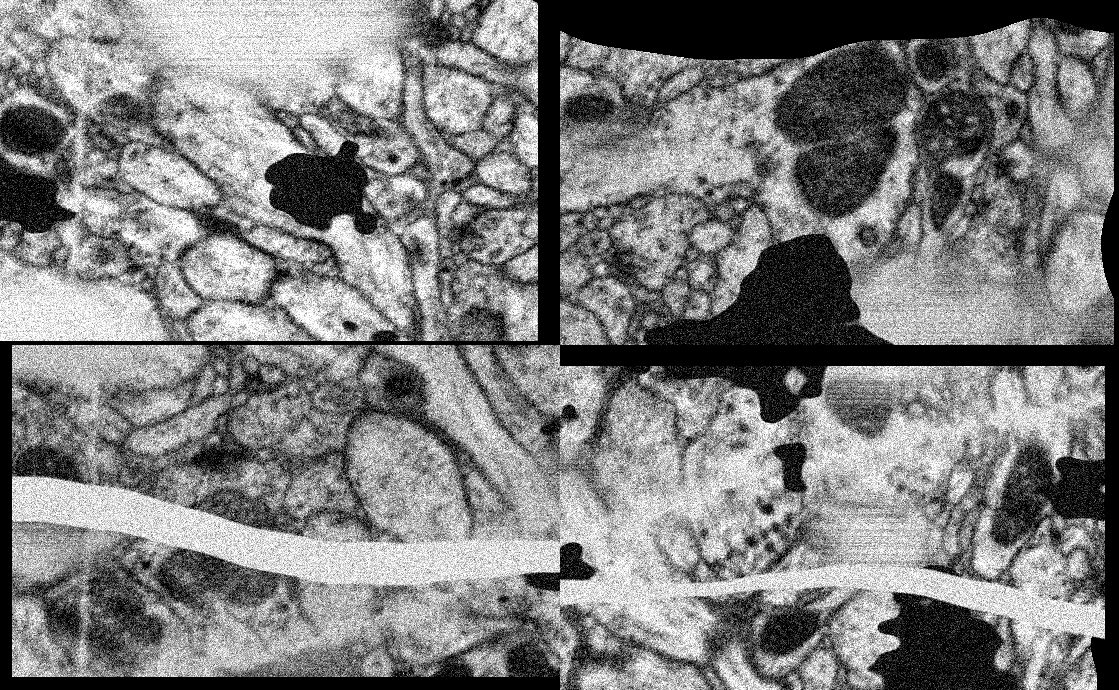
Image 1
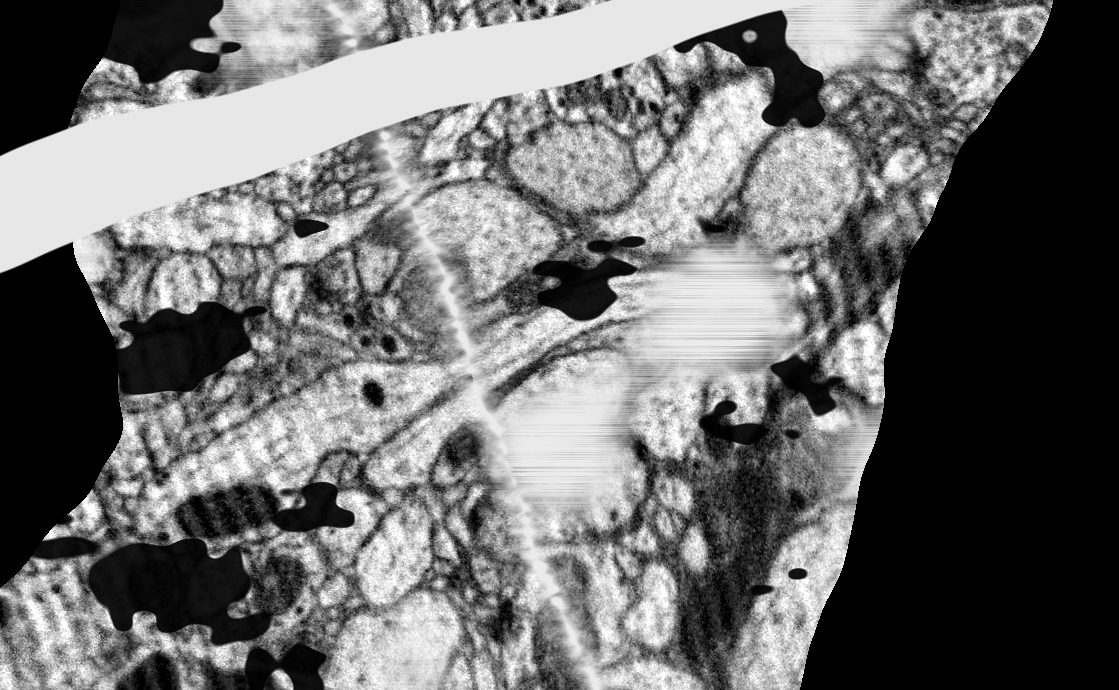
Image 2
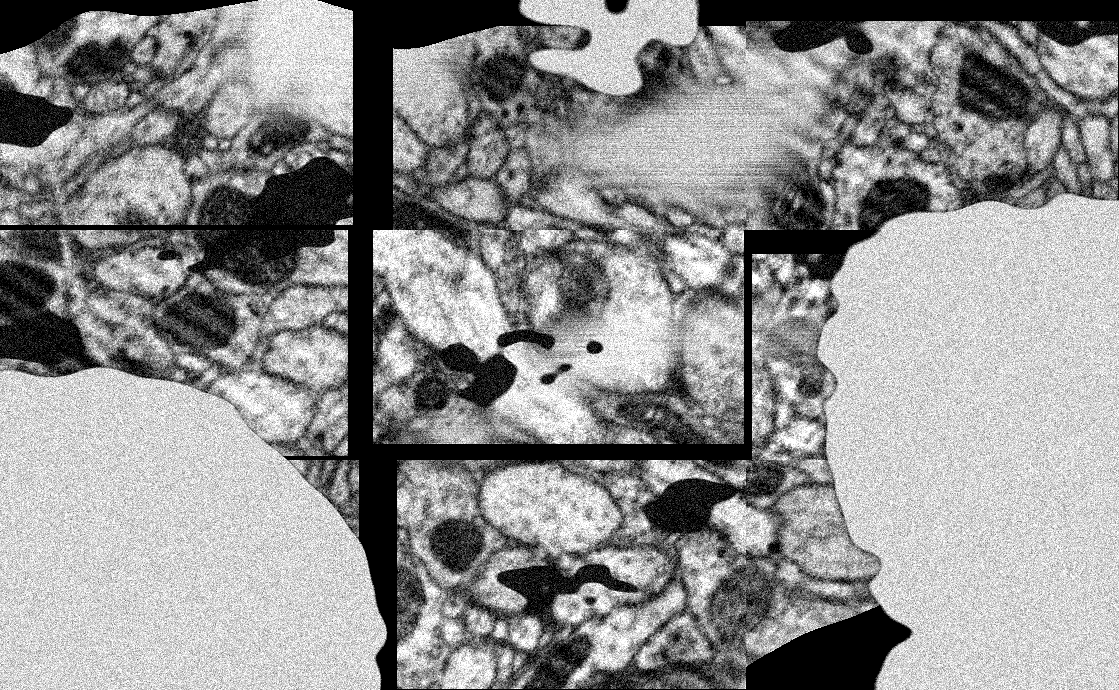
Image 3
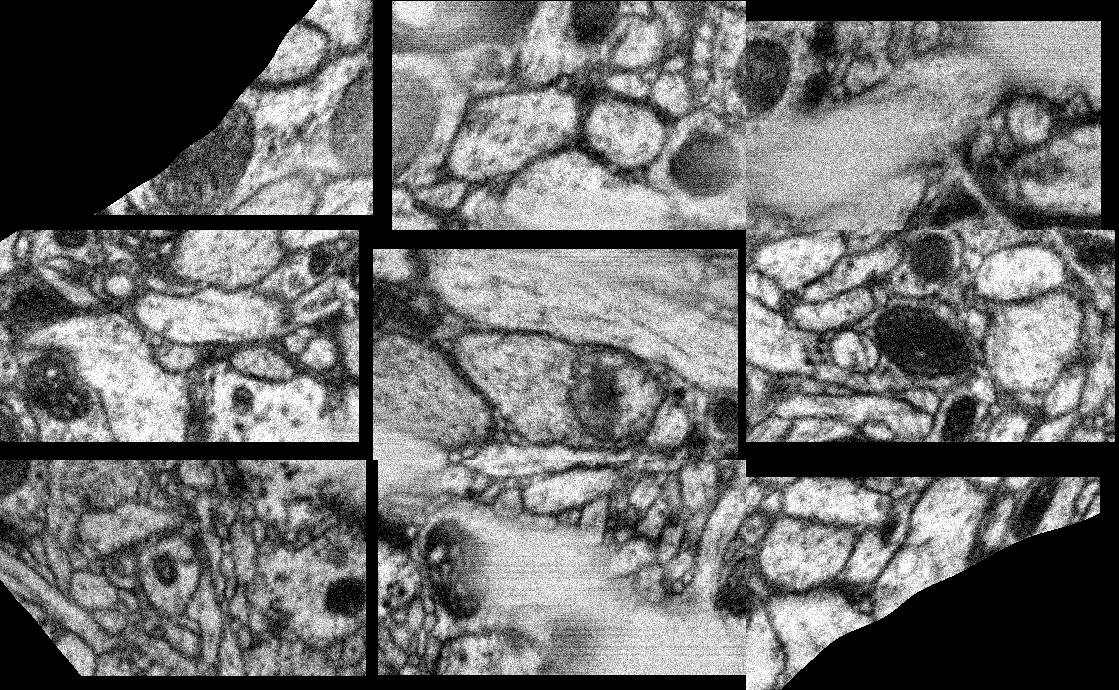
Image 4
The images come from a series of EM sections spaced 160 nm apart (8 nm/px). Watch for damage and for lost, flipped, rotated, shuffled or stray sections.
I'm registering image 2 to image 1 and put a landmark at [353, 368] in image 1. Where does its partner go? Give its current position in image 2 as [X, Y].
[449, 476]

